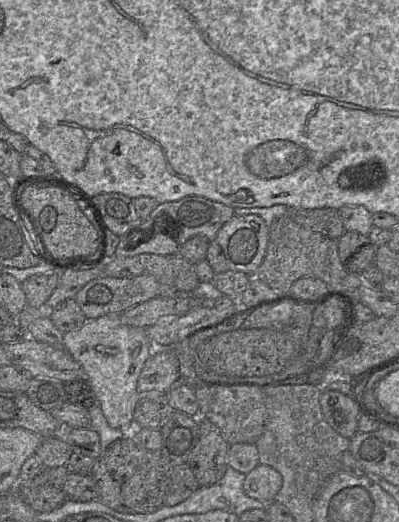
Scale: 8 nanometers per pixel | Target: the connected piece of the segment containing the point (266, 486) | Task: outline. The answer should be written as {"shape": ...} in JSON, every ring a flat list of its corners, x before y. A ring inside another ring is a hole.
{"shape":[[258,464,245,476,244,492,261,502,270,503,282,486,281,474,271,466]]}

